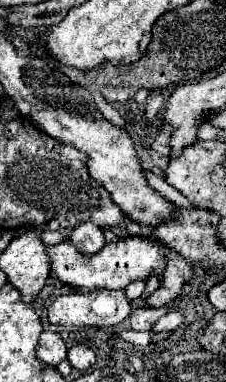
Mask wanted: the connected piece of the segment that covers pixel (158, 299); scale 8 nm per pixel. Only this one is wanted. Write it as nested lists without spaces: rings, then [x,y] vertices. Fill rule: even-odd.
[[[175,253],[169,257],[167,267],[165,267],[165,275],[163,275],[163,285],[147,299],[147,303],[151,307],[163,307],[171,301],[175,301],[175,297],[179,295],[183,283],[193,275],[191,271],[191,263],[187,259],[177,257]]]

